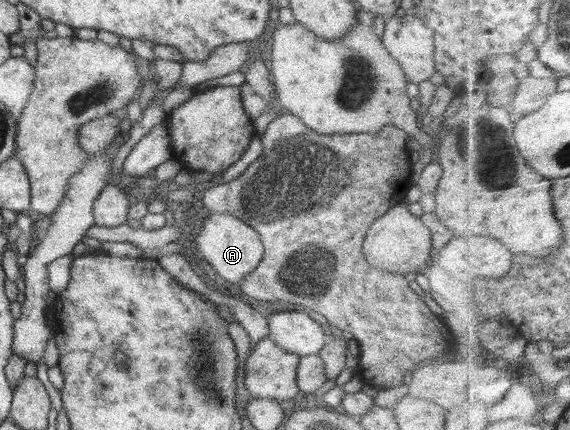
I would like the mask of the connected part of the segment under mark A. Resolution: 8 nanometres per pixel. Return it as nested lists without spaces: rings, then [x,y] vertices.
[[[206,213],[202,221],[201,231],[195,234],[197,253],[202,255],[223,279],[239,283],[243,277],[255,271],[264,255],[264,245],[255,229],[230,214]]]

